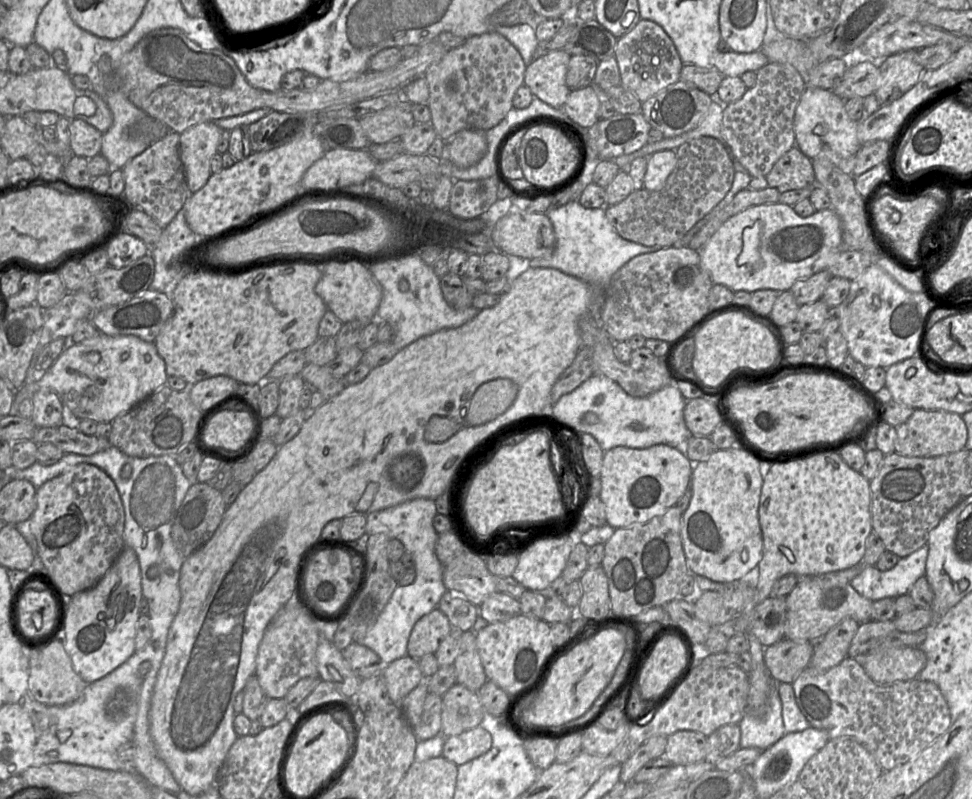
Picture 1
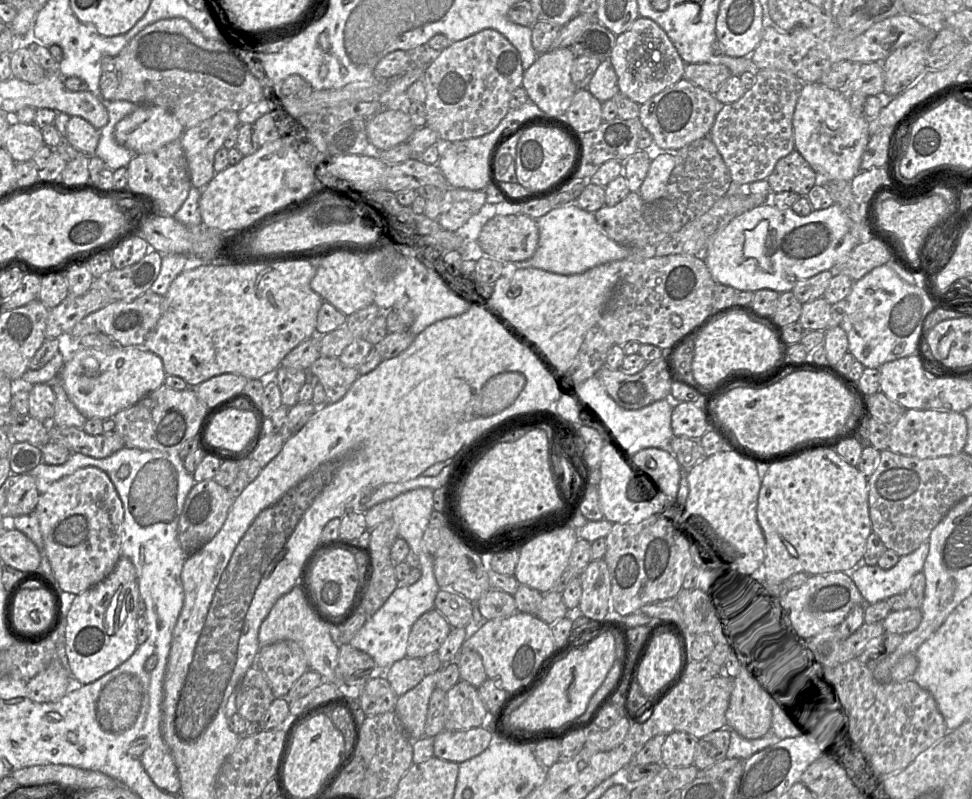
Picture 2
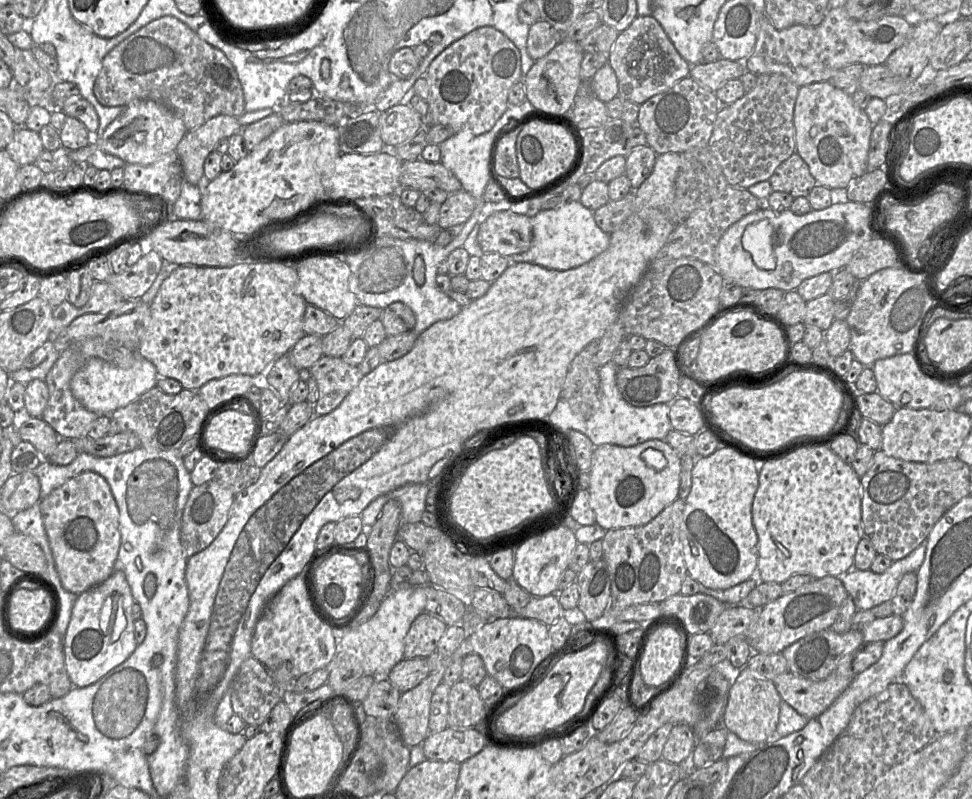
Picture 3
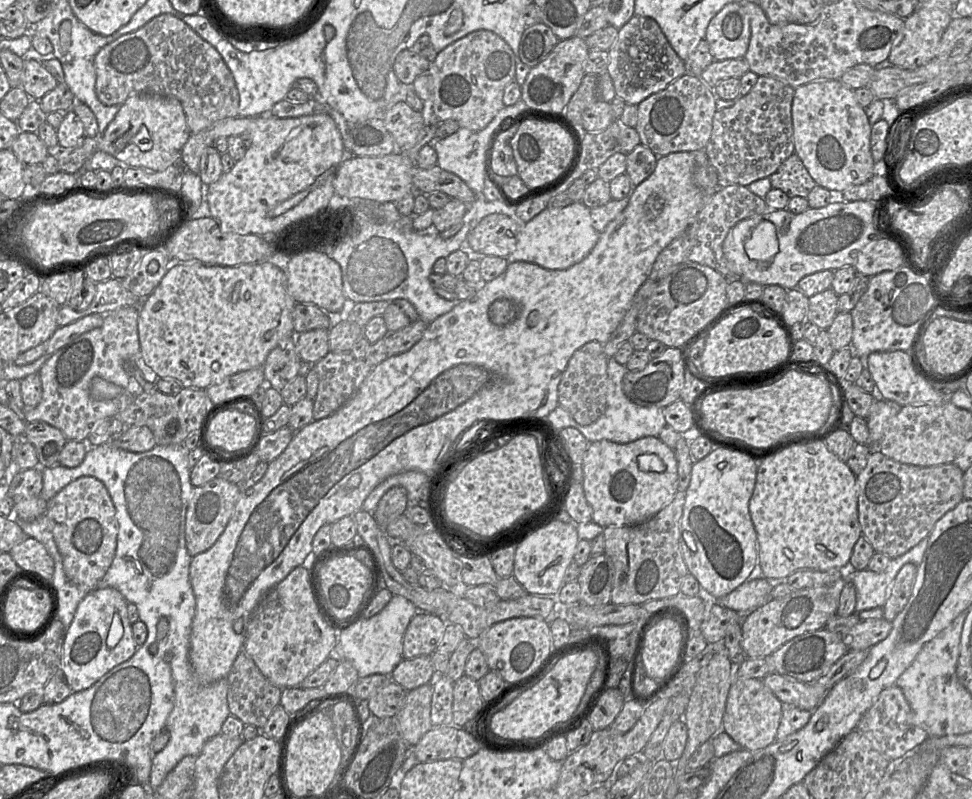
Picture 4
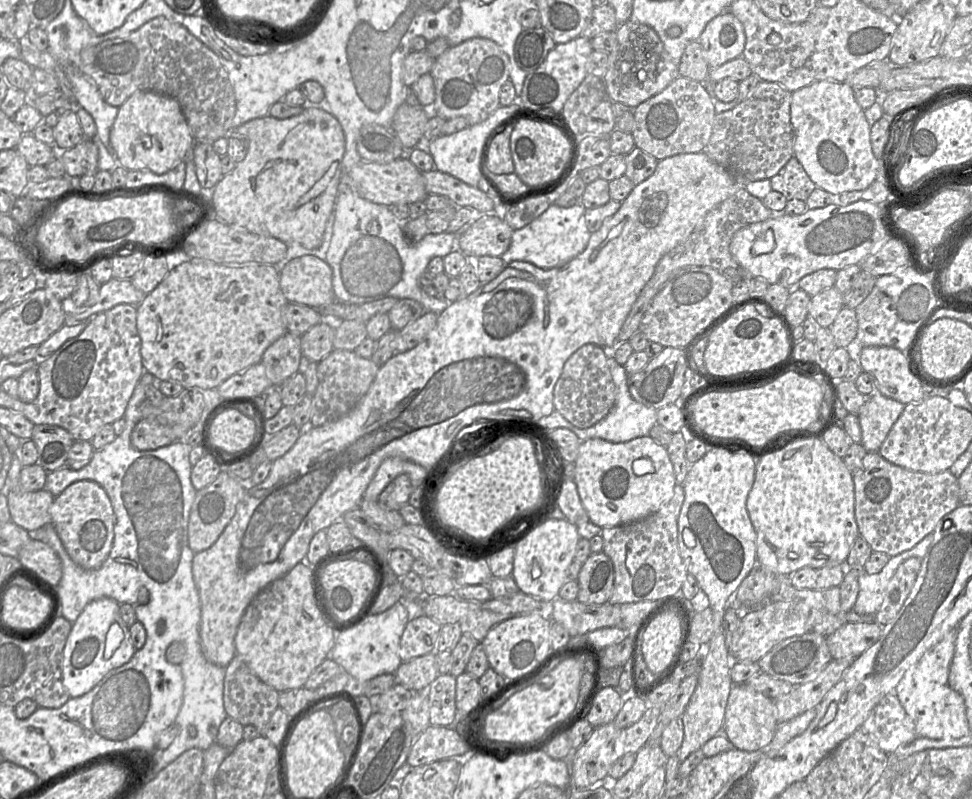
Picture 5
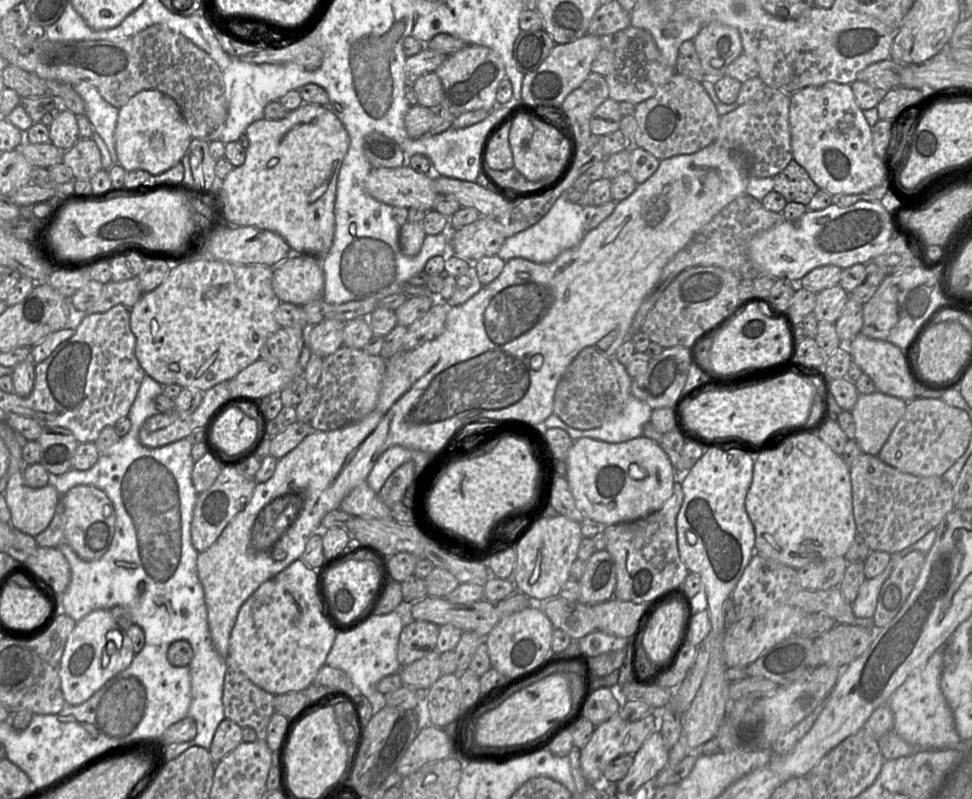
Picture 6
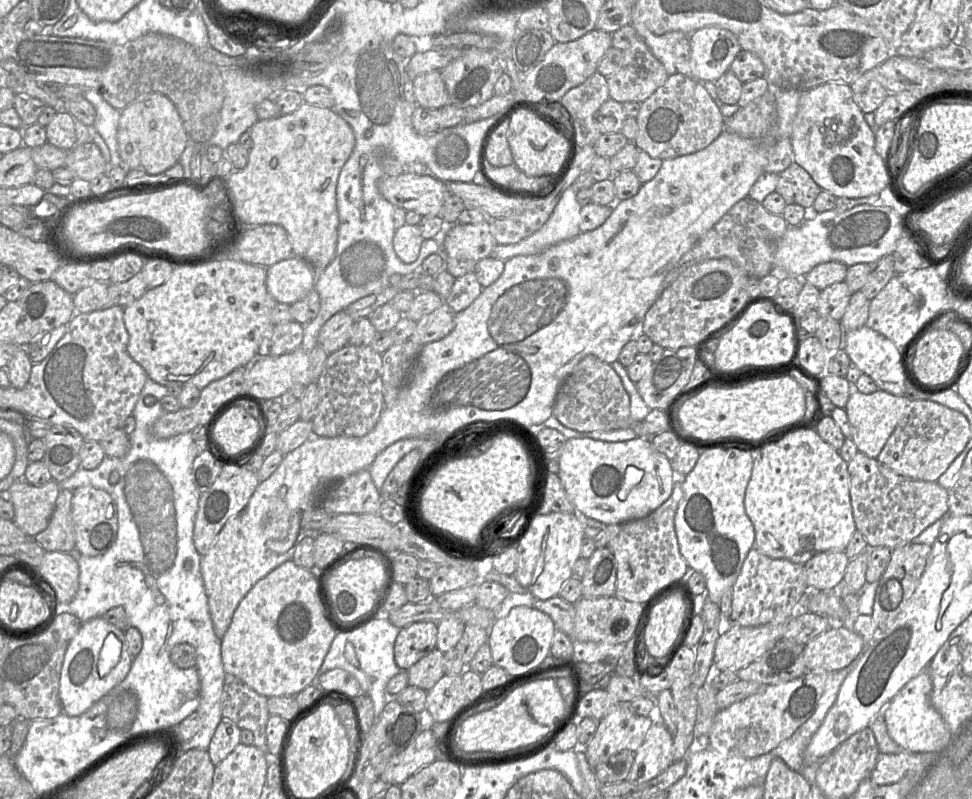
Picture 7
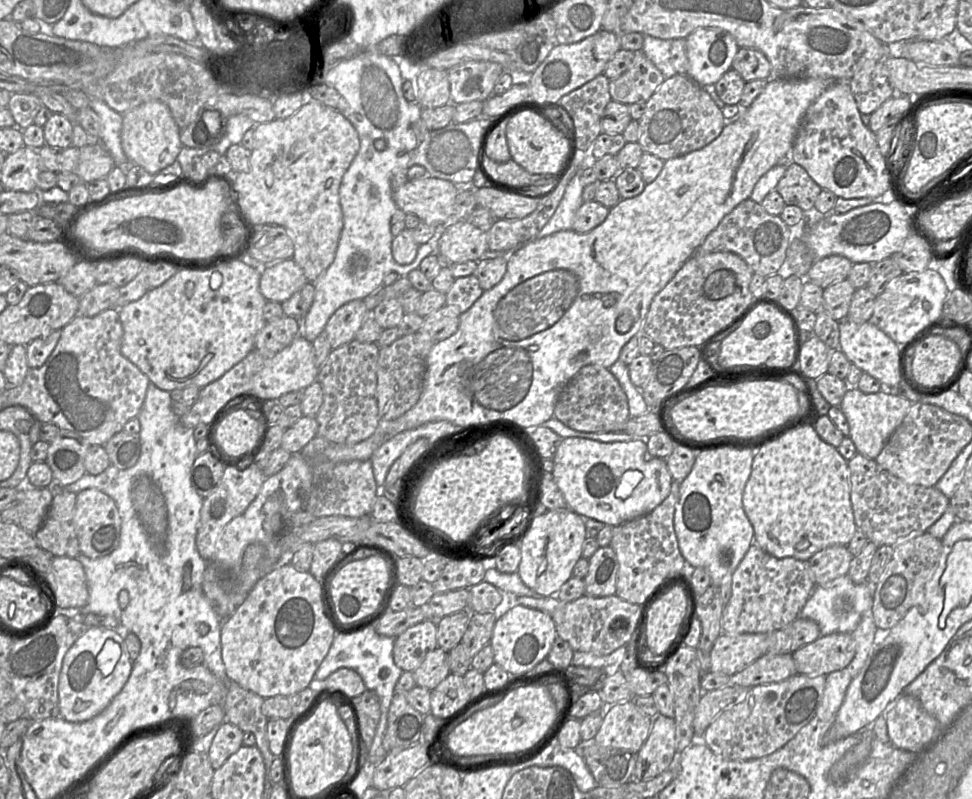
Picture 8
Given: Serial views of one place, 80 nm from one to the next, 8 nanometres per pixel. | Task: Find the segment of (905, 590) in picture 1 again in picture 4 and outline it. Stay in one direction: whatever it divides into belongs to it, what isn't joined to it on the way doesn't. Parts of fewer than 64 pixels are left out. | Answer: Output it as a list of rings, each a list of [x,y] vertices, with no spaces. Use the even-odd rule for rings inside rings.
[[[928,537],[921,540],[908,552],[891,559],[887,568],[881,573],[869,570],[854,571],[846,569],[845,583],[851,583],[856,590],[855,613],[882,608],[887,599],[895,577],[907,563],[919,566],[928,546]]]

